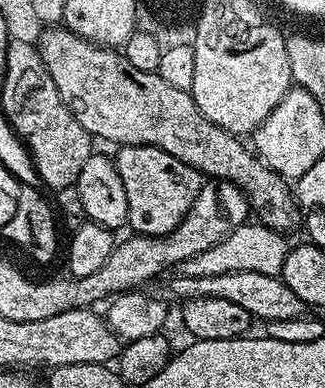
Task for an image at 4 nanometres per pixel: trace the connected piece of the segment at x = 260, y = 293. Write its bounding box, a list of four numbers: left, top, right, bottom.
[166,270,305,322]

